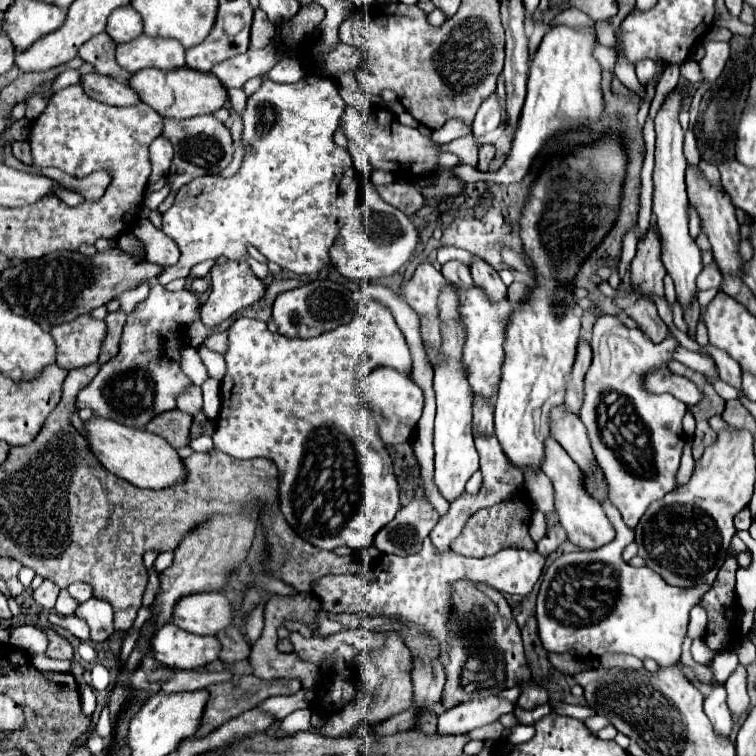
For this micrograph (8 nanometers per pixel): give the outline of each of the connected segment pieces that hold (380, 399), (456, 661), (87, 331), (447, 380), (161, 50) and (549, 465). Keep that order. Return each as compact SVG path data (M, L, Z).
M376 368L364 380L356 384L356 400L352 402L352 410L368 410L378 426L378 436L386 446L396 446L408 442L424 408L424 394L412 382L412 378L402 376L392 368Z
M458 580L458 584L454 584L448 624L450 624L450 652L446 662L448 680L444 686L444 708L452 708L454 704L462 704L472 698L486 698L490 694L500 694L506 688L530 680L530 668L524 656L520 628L512 618L508 602L498 590L486 588L484 584L466 584L466 580Z
M88 314L78 316L70 324L54 326L52 338L58 348L56 362L68 370L94 364L98 360L104 336L106 336L104 320L94 320Z
M454 286L442 288L442 296L438 296L438 312L442 316L442 360L438 360L438 366L434 366L434 392L436 392L436 422L434 422L434 452L436 452L436 486L442 492L442 496L452 502L456 500L468 482L468 478L480 468L478 464L478 452L472 438L472 402L474 394L470 392L470 384L466 380L466 370L462 368L462 320L458 320L458 296L454 296Z
M138 36L126 44L118 44L116 60L130 74L142 68L174 70L184 66L184 48L174 38L160 36Z
M546 438L546 450L544 450L544 460L542 460L542 472L550 478L554 486L554 506L560 516L560 524L568 532L568 540L580 548L596 550L602 548L604 544L612 542L616 532L610 520L606 518L600 502L590 498L582 486L582 474L580 468L574 464L574 460L566 454L566 450L552 438Z

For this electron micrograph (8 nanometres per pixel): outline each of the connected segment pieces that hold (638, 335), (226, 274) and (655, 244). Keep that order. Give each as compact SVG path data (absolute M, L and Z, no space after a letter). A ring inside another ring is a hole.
M602 316L602 318L598 318L596 324L594 324L594 334L592 334L592 342L590 342L590 344L592 344L594 358L592 358L592 364L590 364L588 372L586 372L586 376L584 376L584 402L582 402L582 408L580 408L580 420L584 422L584 426L586 426L586 430L588 430L588 438L590 438L590 444L592 444L592 448L594 448L594 456L596 456L596 460L598 460L600 468L604 470L606 480L608 480L608 484L610 484L610 494L608 494L608 498L610 498L610 502L620 510L624 522L626 522L630 528L634 528L634 526L638 524L638 520L642 518L642 514L646 512L646 508L648 508L654 500L660 500L664 494L668 494L668 492L672 492L672 490L676 488L676 470L678 470L678 466L680 466L680 456L682 456L682 446L684 446L682 416L686 414L688 408L686 408L684 402L676 400L676 398L670 396L670 394L660 394L660 396L658 396L658 394L646 392L646 390L642 388L642 378L644 378L644 374L646 374L650 368L666 366L666 364L672 360L672 352L674 352L674 348L678 346L678 340L670 334L664 342L654 344L654 342L652 342L650 338L646 338L640 330L630 330L630 328L626 328L616 316Z
M228 260L224 264L216 264L210 272L212 276L212 286L210 286L210 294L208 300L202 304L200 308L200 320L206 326L218 326L222 320L230 318L234 312L238 312L240 308L246 308L254 302L260 300L260 296L266 292L266 286L254 276L254 272L250 270L250 266L246 262L236 262L236 260Z
M652 226L638 240L638 250L630 264L630 272L634 288L644 290L646 296L650 294L664 296L662 278L666 276L666 268L660 260L660 238Z

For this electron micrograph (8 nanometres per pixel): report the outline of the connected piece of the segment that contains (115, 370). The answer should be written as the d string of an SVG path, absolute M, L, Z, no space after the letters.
M152 284L148 298L128 316L118 356L100 366L94 380L80 390L78 408L92 408L96 416L112 418L130 428L144 428L160 412L176 408L176 396L192 384L180 370L184 330L178 328L198 320L198 308L194 292L166 292L162 284Z

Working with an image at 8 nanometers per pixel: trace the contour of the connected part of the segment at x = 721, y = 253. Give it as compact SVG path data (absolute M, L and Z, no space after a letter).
M696 166L686 168L686 190L688 190L690 206L698 212L700 222L702 222L702 230L706 232L706 236L712 244L712 252L714 252L714 258L716 258L722 274L730 272L734 276L742 276L740 268L742 268L744 260L738 256L738 240L740 240L738 238L738 222L734 216L734 206L730 202L730 196L720 186L714 186L704 176L704 172Z

